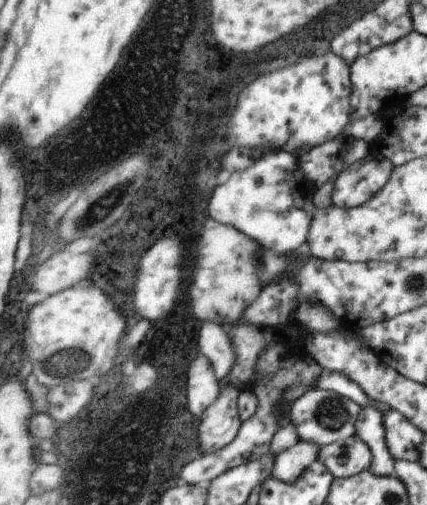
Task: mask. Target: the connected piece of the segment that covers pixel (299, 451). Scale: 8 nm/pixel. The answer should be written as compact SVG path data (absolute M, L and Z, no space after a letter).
M298 442L298 446L290 446L290 450L276 456L272 478L292 484L310 462L316 462L316 454L318 446L308 442Z

